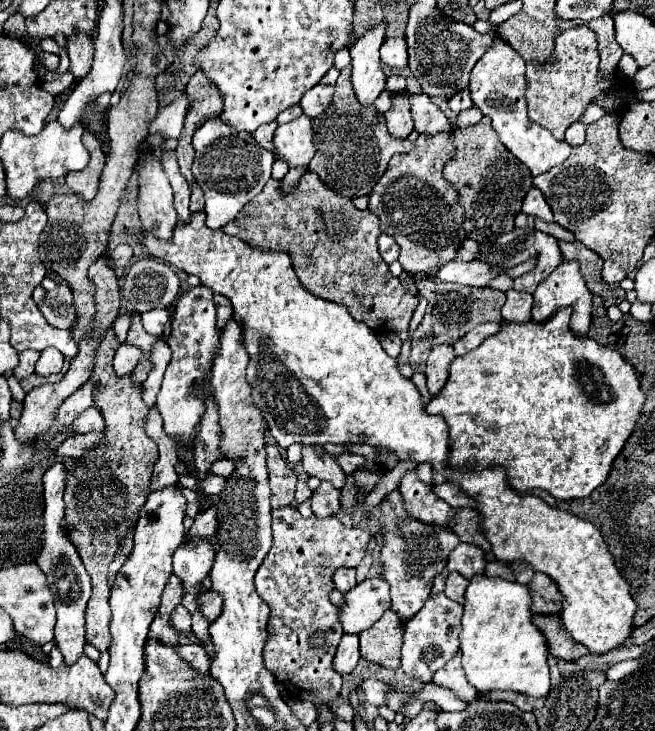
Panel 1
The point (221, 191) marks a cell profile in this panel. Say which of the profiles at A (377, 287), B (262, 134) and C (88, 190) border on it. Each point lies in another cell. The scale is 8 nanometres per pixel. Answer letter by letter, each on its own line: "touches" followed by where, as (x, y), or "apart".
A: touches (247, 203)
B: touches (259, 143)
C: apart

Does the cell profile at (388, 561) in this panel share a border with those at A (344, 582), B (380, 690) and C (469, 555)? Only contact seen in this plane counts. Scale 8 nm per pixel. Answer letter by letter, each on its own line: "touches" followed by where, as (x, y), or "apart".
A: apart
B: apart
C: touches (449, 553)

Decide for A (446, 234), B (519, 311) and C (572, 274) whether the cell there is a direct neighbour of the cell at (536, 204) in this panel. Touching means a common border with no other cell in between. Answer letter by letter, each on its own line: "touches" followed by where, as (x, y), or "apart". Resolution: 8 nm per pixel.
A: apart
B: apart
C: apart

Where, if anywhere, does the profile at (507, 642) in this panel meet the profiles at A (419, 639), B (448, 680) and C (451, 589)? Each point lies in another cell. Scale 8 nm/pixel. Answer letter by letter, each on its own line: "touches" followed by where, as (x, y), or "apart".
A: touches (461, 627)
B: touches (465, 673)
C: touches (465, 591)

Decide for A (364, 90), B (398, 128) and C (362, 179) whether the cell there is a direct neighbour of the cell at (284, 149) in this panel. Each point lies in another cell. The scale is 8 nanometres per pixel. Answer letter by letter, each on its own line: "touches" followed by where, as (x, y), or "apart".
A: apart
B: apart
C: touches (313, 142)

